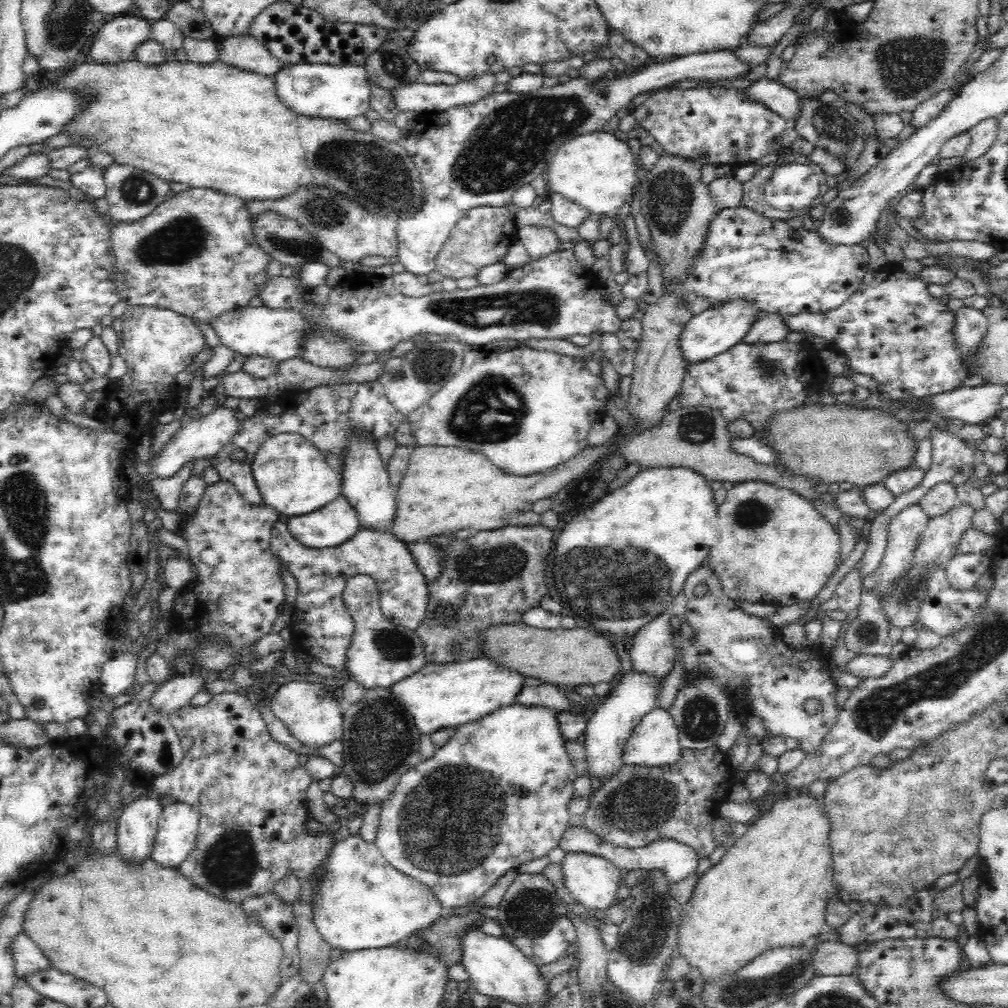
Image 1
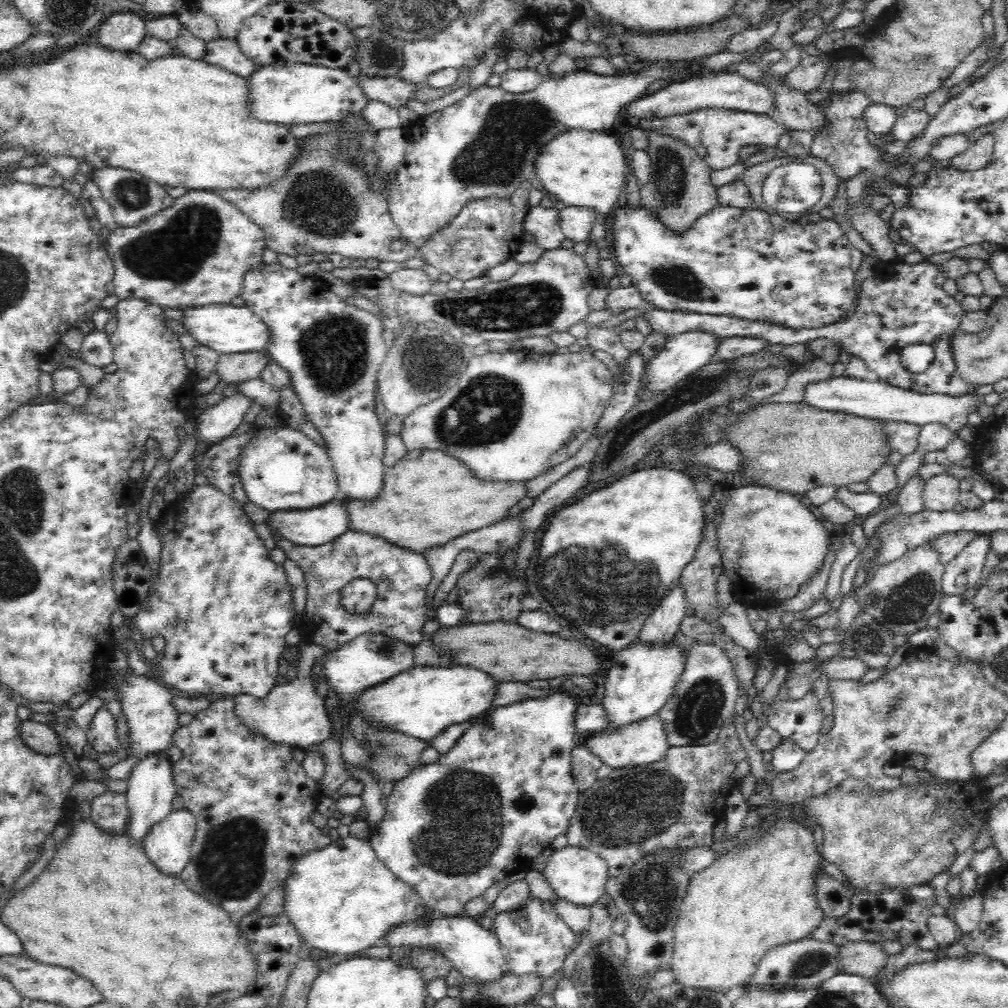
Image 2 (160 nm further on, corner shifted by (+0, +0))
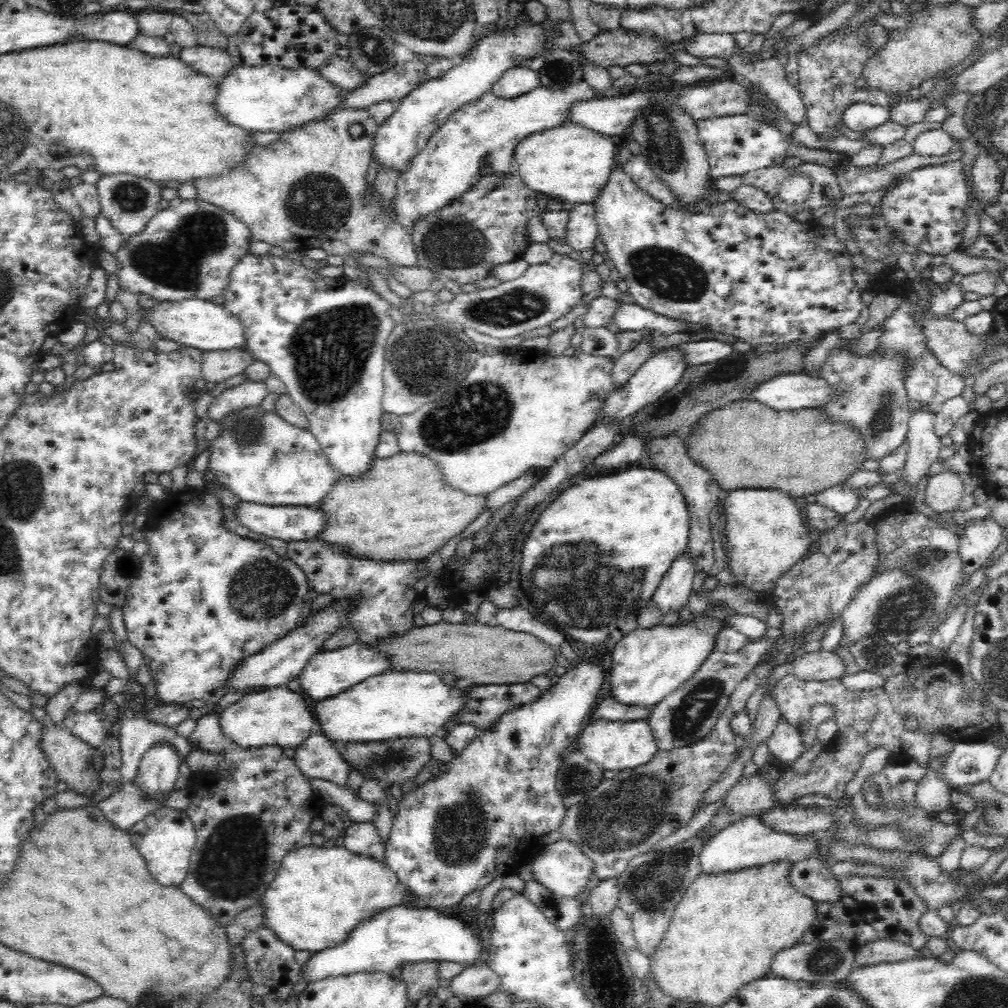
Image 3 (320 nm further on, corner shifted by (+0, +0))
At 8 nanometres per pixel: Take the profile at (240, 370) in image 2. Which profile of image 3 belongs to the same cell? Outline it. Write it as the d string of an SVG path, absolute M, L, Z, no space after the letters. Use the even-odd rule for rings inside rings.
M241 349L206 351L201 363L201 385L208 388L228 378L243 374L256 359Z

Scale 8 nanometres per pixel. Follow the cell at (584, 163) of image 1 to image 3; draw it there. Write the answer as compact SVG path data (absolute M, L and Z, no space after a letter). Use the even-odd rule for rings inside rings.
M565 124L540 130L518 142L514 170L528 189L540 196L566 202L592 203L603 189L617 159L618 147L610 138L586 127Z

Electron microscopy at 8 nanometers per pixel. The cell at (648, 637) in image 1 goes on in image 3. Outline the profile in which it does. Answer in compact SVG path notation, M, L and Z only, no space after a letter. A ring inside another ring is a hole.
M686 548L675 562L670 564L663 578L660 578L660 584L651 596L651 603L663 614L676 612L680 606L686 605L696 572L698 570L695 566L695 557L692 557Z

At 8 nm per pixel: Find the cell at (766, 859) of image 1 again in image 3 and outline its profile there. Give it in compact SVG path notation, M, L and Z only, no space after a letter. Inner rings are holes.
M792 863L756 865L730 874L700 874L678 902L675 914L654 954L648 956L653 981L663 996L720 1007L746 983L769 977L773 956L799 943L816 918L815 902L795 890L787 877Z

